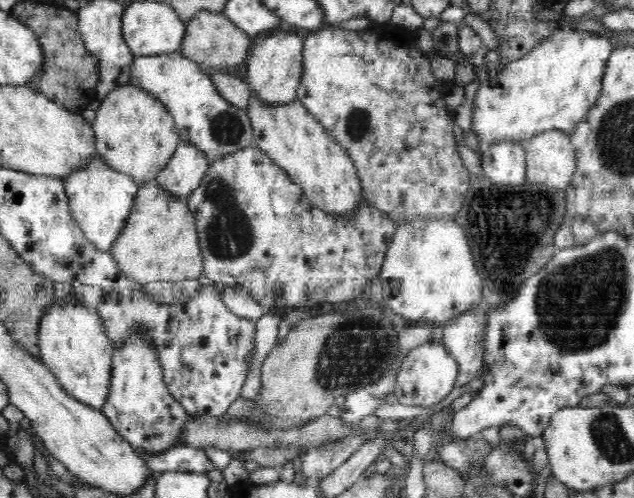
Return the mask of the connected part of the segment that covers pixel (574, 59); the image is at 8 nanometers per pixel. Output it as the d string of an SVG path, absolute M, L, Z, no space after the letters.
M563 28L551 34L520 60L506 62L507 66L498 70L499 74L489 82L489 86L483 84L478 88L473 106L472 130L479 140L483 139L488 145L521 142L548 129L559 129L570 135L575 126L585 118L585 114L595 106L595 101L600 96L600 86L608 57L615 50L608 37L595 33Z

